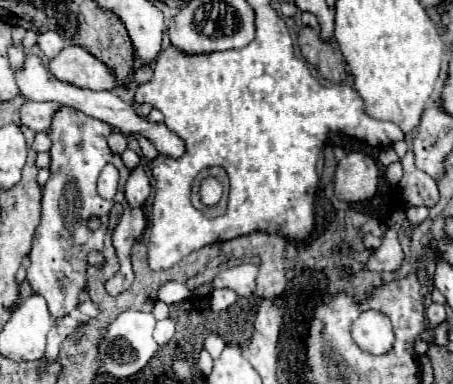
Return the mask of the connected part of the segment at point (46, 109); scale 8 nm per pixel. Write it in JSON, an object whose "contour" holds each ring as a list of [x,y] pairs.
{"contour":[[[26,102],[20,108],[20,120],[24,126],[36,130],[36,132],[48,132],[52,124],[54,112],[58,112],[58,104],[54,102]]]}

